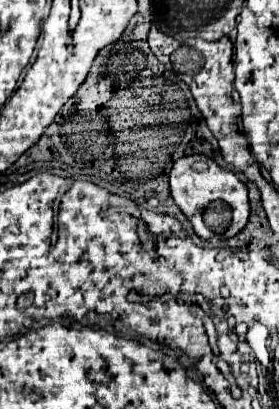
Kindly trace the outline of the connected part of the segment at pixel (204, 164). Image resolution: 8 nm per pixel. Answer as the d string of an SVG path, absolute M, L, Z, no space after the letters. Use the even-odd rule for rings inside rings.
M184 156L180 160L174 162L172 170L170 170L170 194L174 198L174 202L178 204L178 208L184 212L184 216L192 222L194 232L202 238L208 240L210 236L218 236L218 238L230 238L234 234L238 234L244 224L248 222L248 190L246 186L236 178L236 174L222 170L212 158L204 158L204 156ZM214 202L224 202L230 206L232 218L230 224L222 230L222 232L214 232L210 230L208 224L204 224L202 220L202 212L210 212Z

